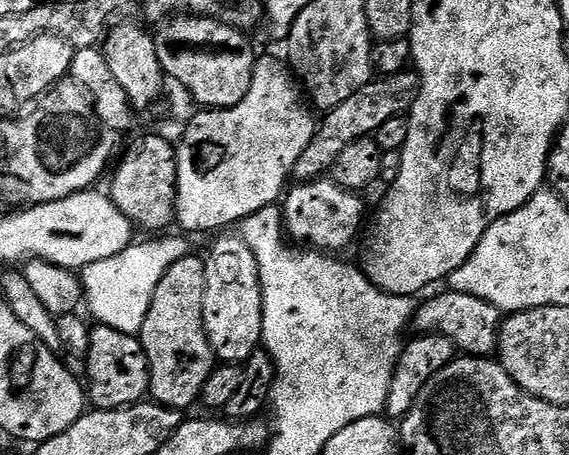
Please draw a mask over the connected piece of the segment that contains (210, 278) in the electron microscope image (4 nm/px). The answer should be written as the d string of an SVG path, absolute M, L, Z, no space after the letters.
M242 236L223 237L211 249L211 254L206 254L207 270L205 271L205 307L203 308L203 322L205 323L205 331L207 338L211 344L211 350L215 352L216 358L223 363L246 363L254 353L260 348L263 339L263 288L259 282L259 268L257 267L257 259L253 255L253 251L249 251L249 247L243 242Z

